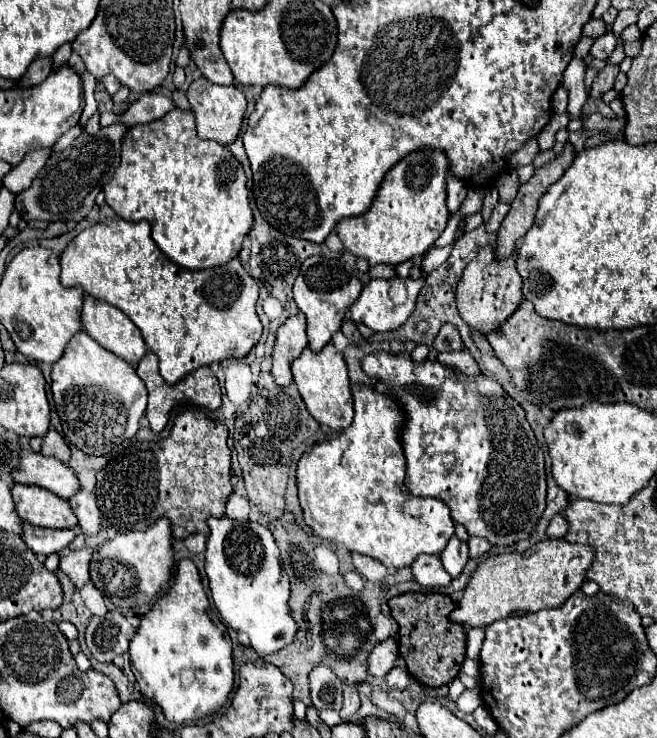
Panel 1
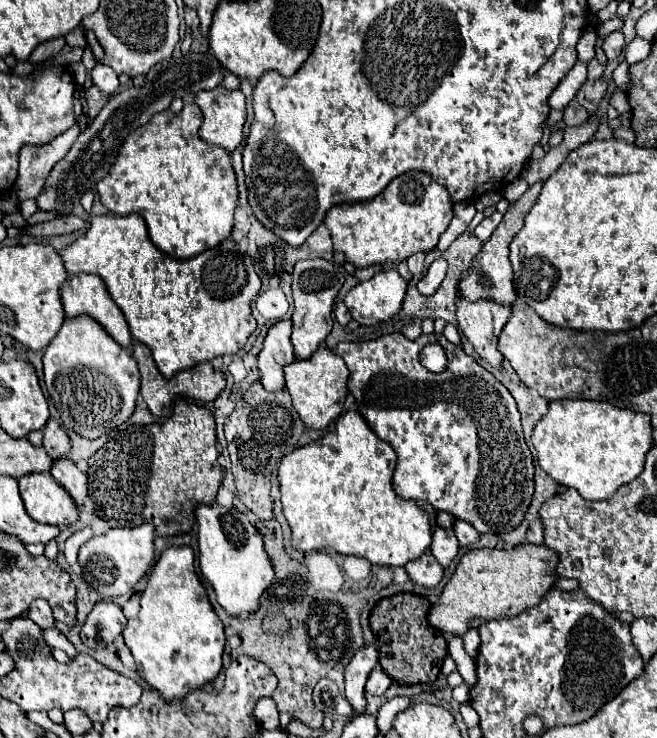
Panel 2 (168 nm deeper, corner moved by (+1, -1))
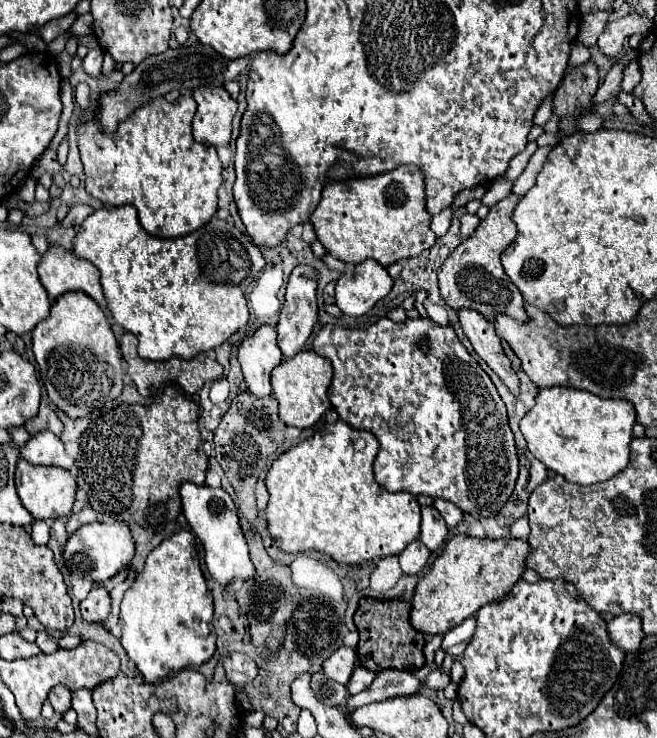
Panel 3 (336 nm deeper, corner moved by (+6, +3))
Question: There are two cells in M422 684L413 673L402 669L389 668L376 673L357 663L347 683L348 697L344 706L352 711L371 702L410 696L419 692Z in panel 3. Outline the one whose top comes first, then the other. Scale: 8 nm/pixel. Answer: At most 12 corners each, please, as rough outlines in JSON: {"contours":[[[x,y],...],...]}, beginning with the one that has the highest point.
{"contours":[[[357,663],[347,683],[348,695],[370,687],[376,672]],[[389,668],[376,673],[370,687],[348,695],[352,711],[371,702],[419,692],[411,672]]]}

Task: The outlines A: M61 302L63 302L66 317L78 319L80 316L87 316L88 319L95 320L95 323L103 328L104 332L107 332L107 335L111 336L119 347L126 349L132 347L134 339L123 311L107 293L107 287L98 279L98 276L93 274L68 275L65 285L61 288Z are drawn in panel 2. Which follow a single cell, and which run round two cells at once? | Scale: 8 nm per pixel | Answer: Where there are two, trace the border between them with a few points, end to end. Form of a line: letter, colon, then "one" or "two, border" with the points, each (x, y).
A: one

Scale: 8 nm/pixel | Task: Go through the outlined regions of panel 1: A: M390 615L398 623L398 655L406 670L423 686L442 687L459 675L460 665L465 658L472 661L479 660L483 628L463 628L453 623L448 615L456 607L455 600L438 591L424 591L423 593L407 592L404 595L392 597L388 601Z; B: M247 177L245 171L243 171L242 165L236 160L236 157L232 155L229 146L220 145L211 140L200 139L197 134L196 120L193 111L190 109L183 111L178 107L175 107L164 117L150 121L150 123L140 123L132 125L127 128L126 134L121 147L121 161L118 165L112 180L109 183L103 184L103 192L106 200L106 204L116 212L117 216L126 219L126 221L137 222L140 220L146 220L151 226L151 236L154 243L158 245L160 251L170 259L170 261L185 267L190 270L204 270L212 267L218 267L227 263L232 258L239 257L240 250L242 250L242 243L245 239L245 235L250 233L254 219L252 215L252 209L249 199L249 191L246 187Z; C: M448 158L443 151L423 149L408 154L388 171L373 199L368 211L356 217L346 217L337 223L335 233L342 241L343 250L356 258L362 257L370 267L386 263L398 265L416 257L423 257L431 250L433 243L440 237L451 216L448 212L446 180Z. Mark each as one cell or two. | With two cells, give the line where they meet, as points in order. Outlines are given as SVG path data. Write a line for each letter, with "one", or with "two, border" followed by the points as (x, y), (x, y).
A: two, border (464, 628), (465, 643), (466, 657)
B: one
C: one

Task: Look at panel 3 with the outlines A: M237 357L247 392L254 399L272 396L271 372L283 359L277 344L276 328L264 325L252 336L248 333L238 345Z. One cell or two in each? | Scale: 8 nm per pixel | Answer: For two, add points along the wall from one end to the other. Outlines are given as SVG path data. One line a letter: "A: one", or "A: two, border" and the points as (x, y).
A: one

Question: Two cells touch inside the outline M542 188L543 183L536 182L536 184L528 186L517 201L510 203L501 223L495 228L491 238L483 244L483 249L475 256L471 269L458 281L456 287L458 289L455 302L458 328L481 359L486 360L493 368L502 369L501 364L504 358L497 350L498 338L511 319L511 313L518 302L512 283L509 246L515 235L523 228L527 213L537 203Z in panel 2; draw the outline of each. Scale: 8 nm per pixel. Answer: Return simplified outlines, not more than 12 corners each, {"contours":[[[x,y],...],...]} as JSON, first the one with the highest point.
{"contours":[[[543,183],[510,203],[458,295],[517,304],[510,244],[537,203]],[[456,295],[458,328],[493,368],[515,304]]]}

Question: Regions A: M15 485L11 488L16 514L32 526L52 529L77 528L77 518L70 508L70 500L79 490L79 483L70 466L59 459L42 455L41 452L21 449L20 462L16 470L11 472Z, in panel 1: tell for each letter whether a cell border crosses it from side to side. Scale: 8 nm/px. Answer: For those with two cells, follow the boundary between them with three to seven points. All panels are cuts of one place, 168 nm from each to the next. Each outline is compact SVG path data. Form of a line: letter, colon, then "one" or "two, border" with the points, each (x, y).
A: two, border (15, 483), (22, 482), (42, 486), (62, 499), (67, 500)

